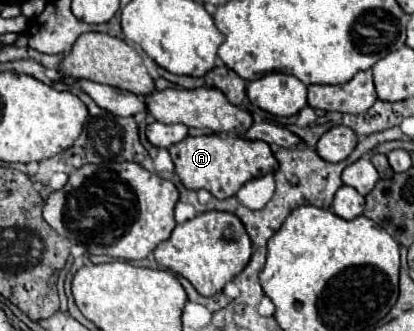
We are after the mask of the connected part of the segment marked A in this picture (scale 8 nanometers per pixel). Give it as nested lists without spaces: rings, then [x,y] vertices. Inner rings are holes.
[[[187,136],[173,144],[169,154],[175,164],[175,174],[189,190],[209,190],[215,198],[229,198],[249,180],[271,174],[277,170],[277,160],[265,142],[253,142],[245,138],[219,138],[219,136]]]

